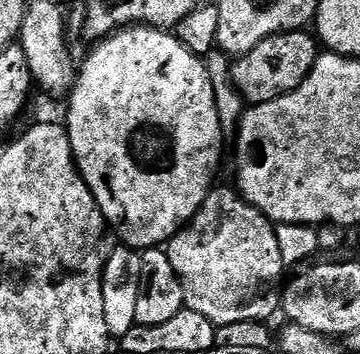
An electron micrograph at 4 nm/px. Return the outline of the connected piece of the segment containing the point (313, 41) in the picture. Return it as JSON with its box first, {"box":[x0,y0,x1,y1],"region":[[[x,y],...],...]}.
{"box":[235,31,319,103],"region":[[[308,31],[283,32],[275,34],[261,42],[248,54],[240,57],[235,68],[237,82],[242,90],[253,100],[252,103],[265,103],[277,96],[289,93],[305,81],[313,72],[319,55],[318,39]]]}

